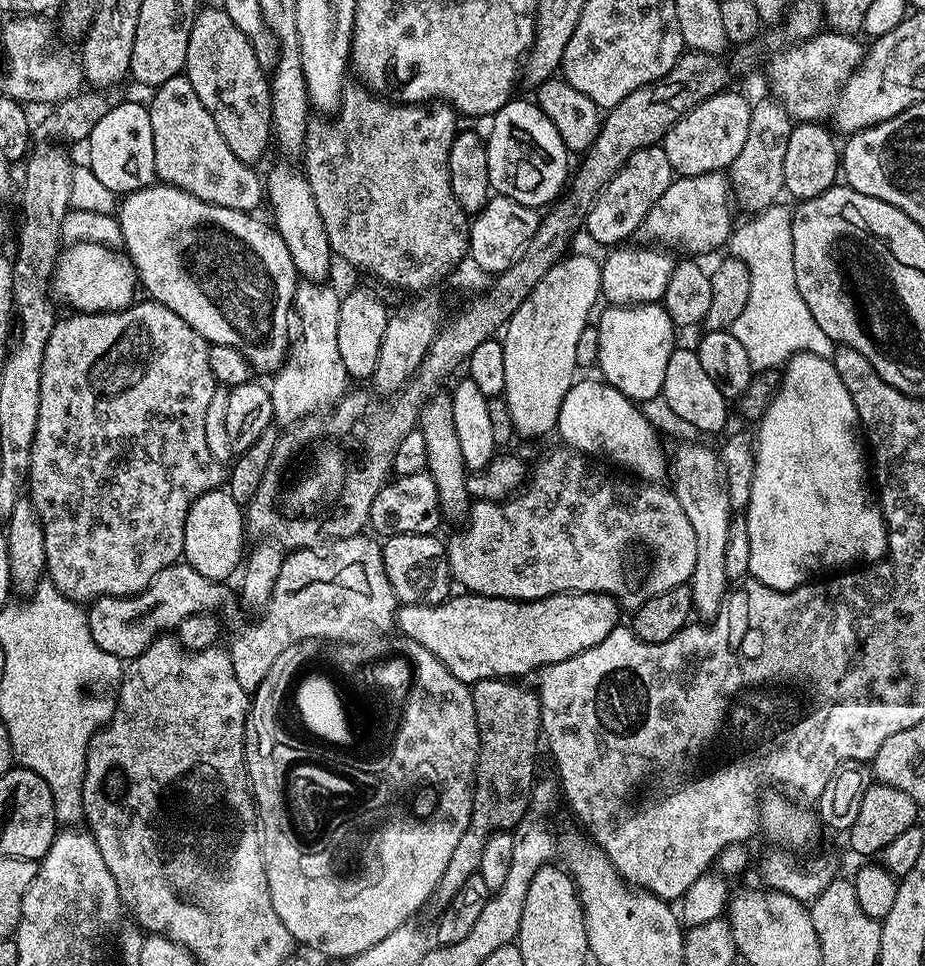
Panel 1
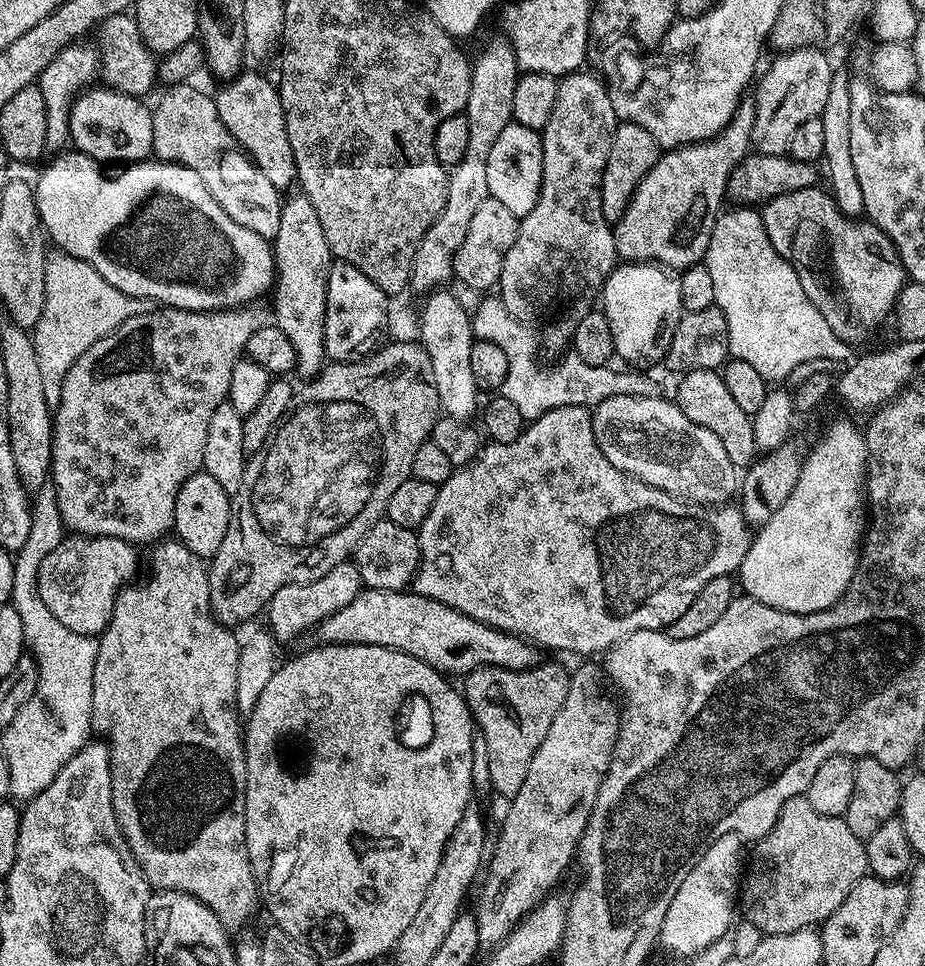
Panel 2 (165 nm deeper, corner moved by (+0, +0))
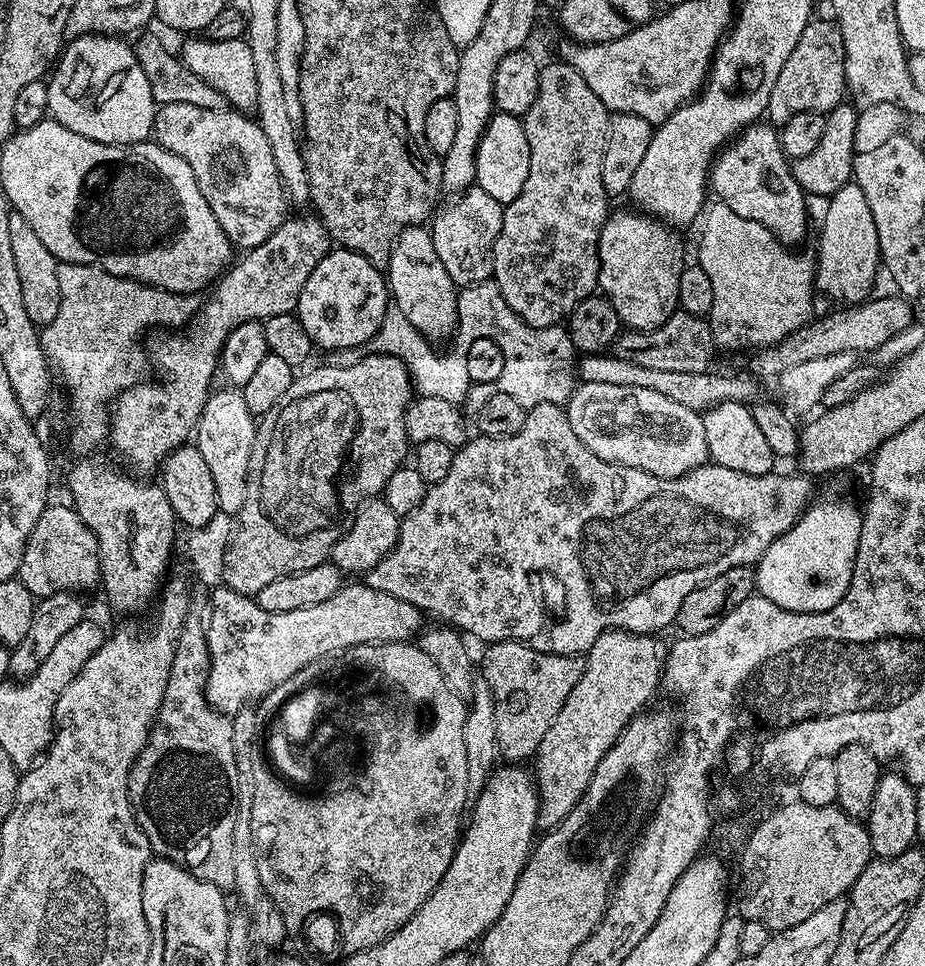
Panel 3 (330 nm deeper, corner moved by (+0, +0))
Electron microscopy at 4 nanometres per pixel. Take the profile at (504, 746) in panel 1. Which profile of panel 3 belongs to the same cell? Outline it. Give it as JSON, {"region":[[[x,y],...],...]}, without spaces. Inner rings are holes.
{"region":[[[503,640],[497,644],[485,647],[484,657],[479,657],[478,668],[484,671],[483,683],[488,685],[494,704],[494,730],[496,731],[496,746],[501,757],[508,762],[528,762],[535,757],[542,738],[546,738],[546,730],[550,730],[550,722],[558,718],[558,710],[566,702],[570,690],[578,686],[578,678],[584,673],[585,657],[559,656],[553,652],[539,652],[528,644],[517,640]]]}

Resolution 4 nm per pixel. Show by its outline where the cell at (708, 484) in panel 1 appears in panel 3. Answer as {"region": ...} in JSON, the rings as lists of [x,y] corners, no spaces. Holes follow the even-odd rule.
{"region":[[[580,382],[573,387],[566,411],[576,437],[606,462],[634,466],[634,470],[646,470],[646,474],[654,474],[658,478],[678,478],[709,463],[701,413],[686,410],[686,406],[678,406],[678,402],[655,390],[646,390],[642,386],[610,386],[606,382]]]}

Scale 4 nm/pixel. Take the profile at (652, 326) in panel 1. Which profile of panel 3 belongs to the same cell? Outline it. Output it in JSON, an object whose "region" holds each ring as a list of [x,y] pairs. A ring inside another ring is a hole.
{"region":[[[639,210],[613,211],[602,226],[598,242],[599,291],[618,310],[625,329],[652,332],[678,311],[678,278],[686,266],[684,244],[677,229],[651,218]]]}

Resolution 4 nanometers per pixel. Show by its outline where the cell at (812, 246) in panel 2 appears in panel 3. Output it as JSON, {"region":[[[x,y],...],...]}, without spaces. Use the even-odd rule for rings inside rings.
{"region":[[[771,123],[748,125],[735,141],[717,151],[710,165],[710,188],[719,203],[730,206],[738,218],[766,226],[785,246],[796,246],[810,225],[806,193],[792,177],[789,161],[780,151],[780,134]]]}

